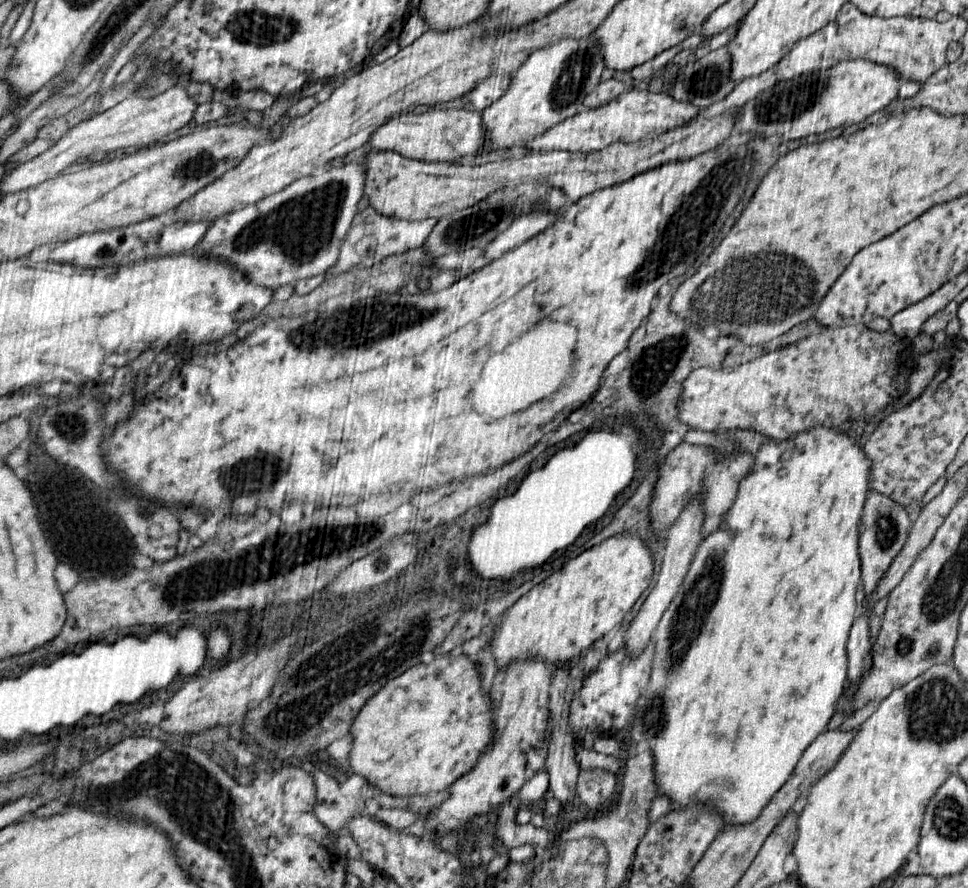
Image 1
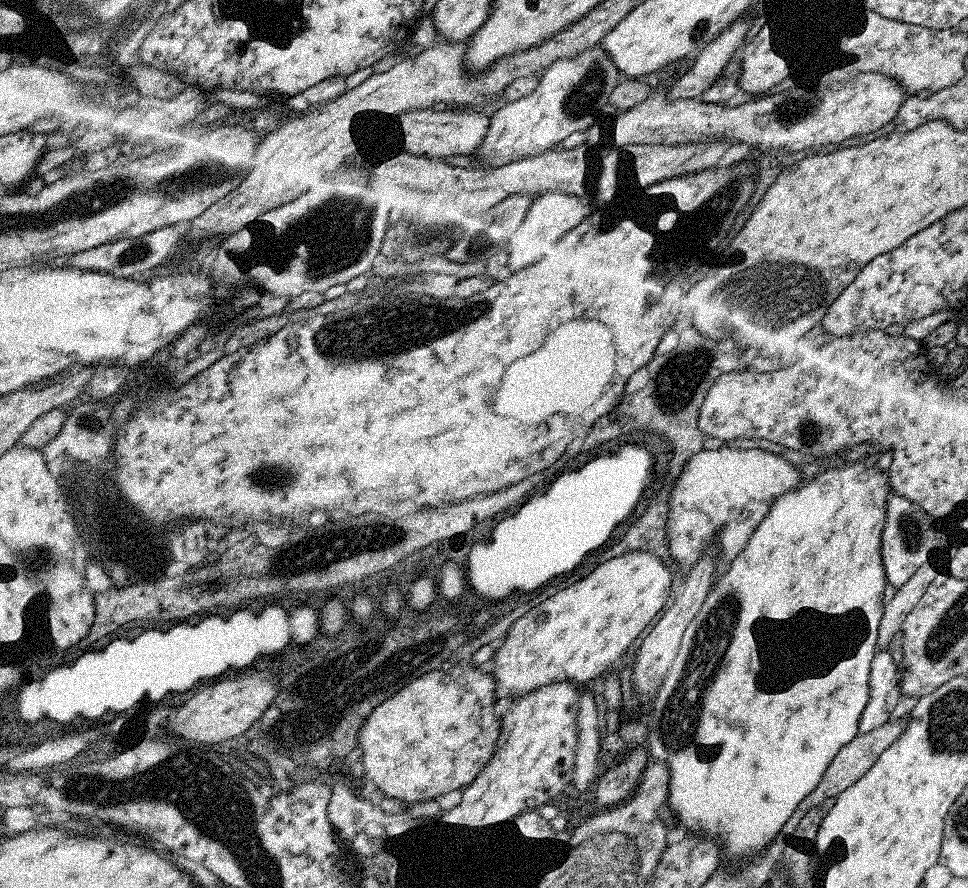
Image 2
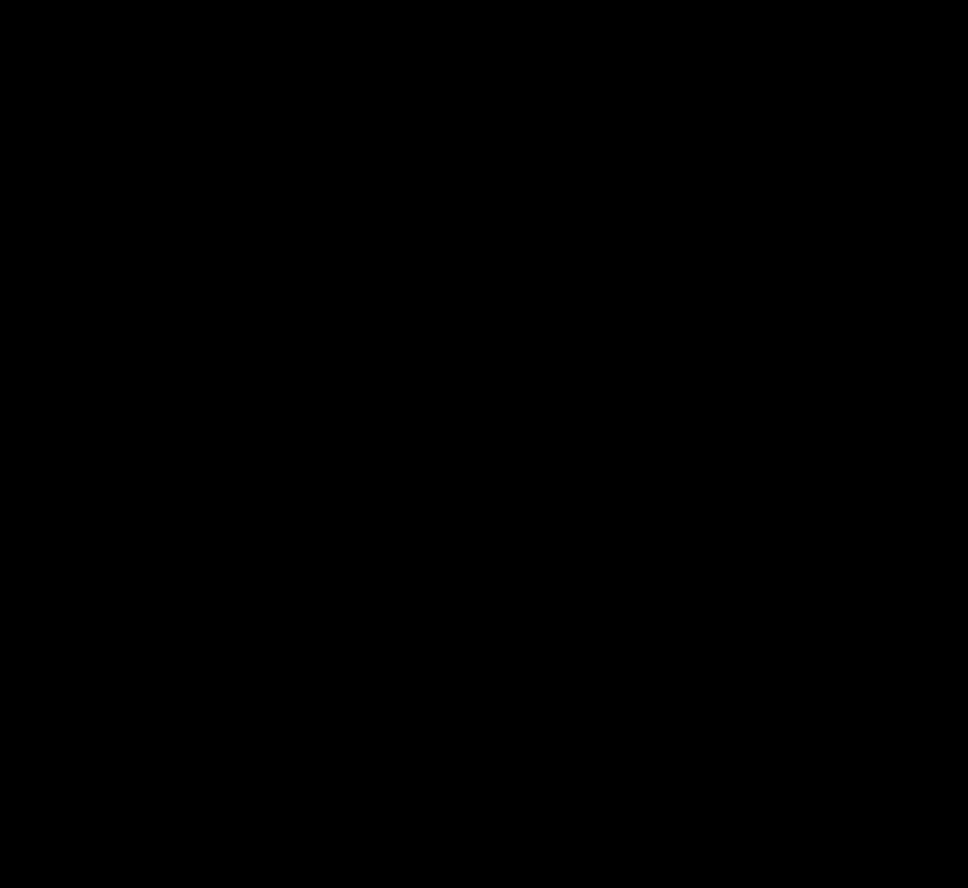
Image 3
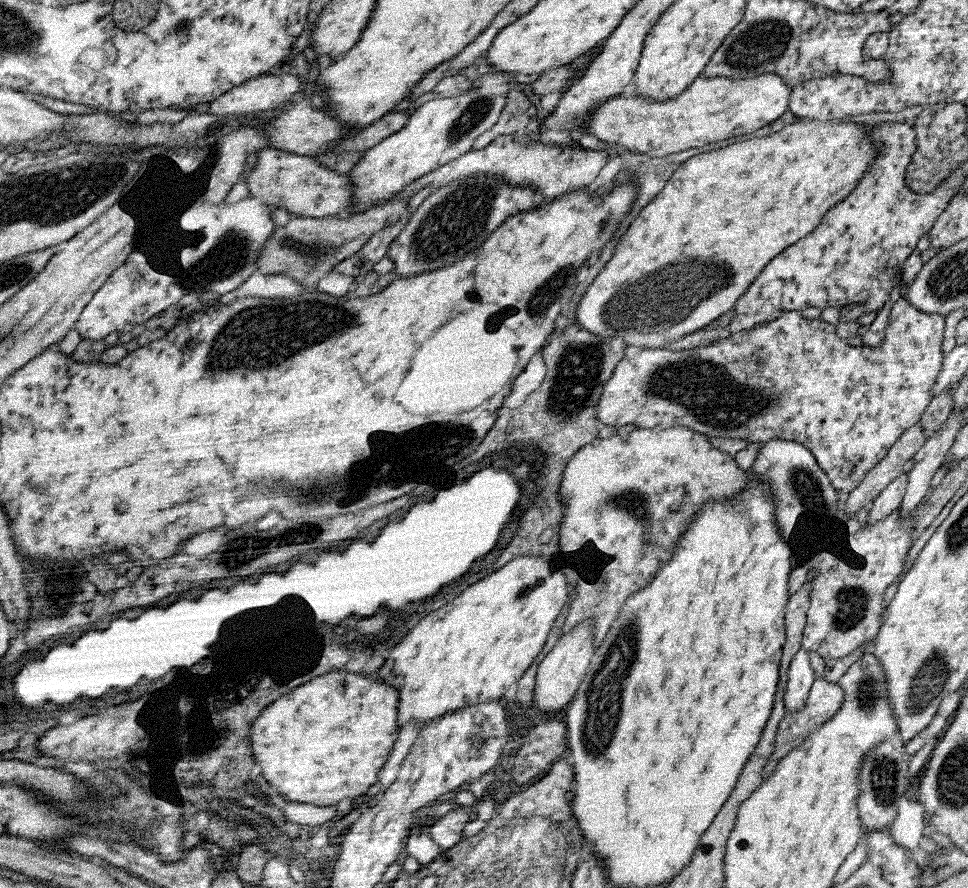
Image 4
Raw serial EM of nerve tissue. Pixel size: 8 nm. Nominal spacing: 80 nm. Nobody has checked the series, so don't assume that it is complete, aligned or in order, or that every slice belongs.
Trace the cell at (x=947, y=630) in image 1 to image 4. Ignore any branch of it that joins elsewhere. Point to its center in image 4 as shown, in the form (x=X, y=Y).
(x=847, y=582)

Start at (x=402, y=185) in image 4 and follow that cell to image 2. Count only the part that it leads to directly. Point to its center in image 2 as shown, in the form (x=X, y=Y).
(x=568, y=99)

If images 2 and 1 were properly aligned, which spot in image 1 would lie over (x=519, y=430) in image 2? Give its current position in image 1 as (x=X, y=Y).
(x=489, y=424)

